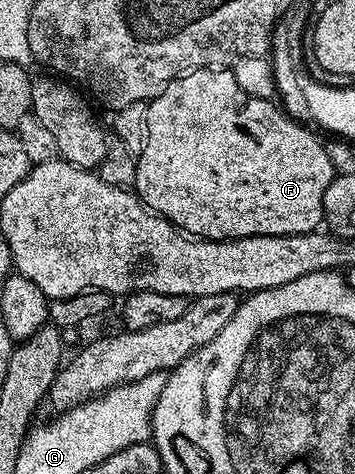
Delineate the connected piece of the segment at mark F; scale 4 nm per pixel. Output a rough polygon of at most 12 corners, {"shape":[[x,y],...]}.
{"shape":[[226,67],[148,104],[133,188],[191,237],[323,224],[323,142]]}

